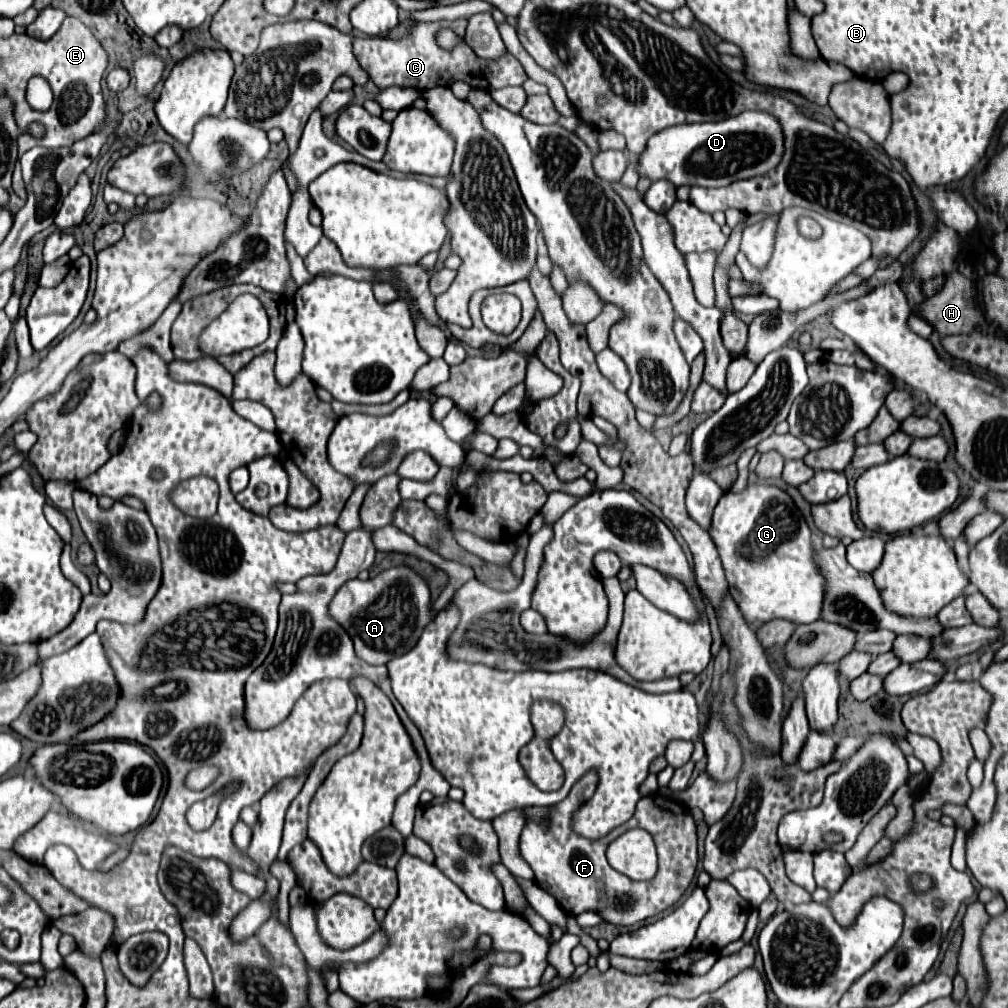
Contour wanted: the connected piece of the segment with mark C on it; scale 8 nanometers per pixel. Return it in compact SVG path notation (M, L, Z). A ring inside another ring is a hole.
M439 20L439 22L417 22L407 38L403 40L387 40L387 38L367 38L367 36L355 36L353 38L353 54L359 60L361 68L369 74L369 78L375 82L377 88L389 88L389 86L403 86L403 88L415 88L415 90L429 90L435 86L451 86L453 82L465 82L471 88L483 88L483 90L497 90L505 86L521 86L527 80L527 74L521 66L521 62L505 52L501 58L485 60L479 58L471 48L465 44L459 44L453 50L443 50L435 42L435 32L439 28L453 28L459 36L465 34L467 20Z

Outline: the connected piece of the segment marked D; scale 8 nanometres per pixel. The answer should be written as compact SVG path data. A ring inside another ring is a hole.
M743 112L739 116L727 118L723 122L705 122L705 124L679 124L663 128L661 132L653 134L645 150L637 156L637 174L649 178L651 182L667 180L673 186L705 186L705 188L719 188L729 186L731 182L761 176L773 170L783 156L783 130L779 122L765 114L765 112Z

